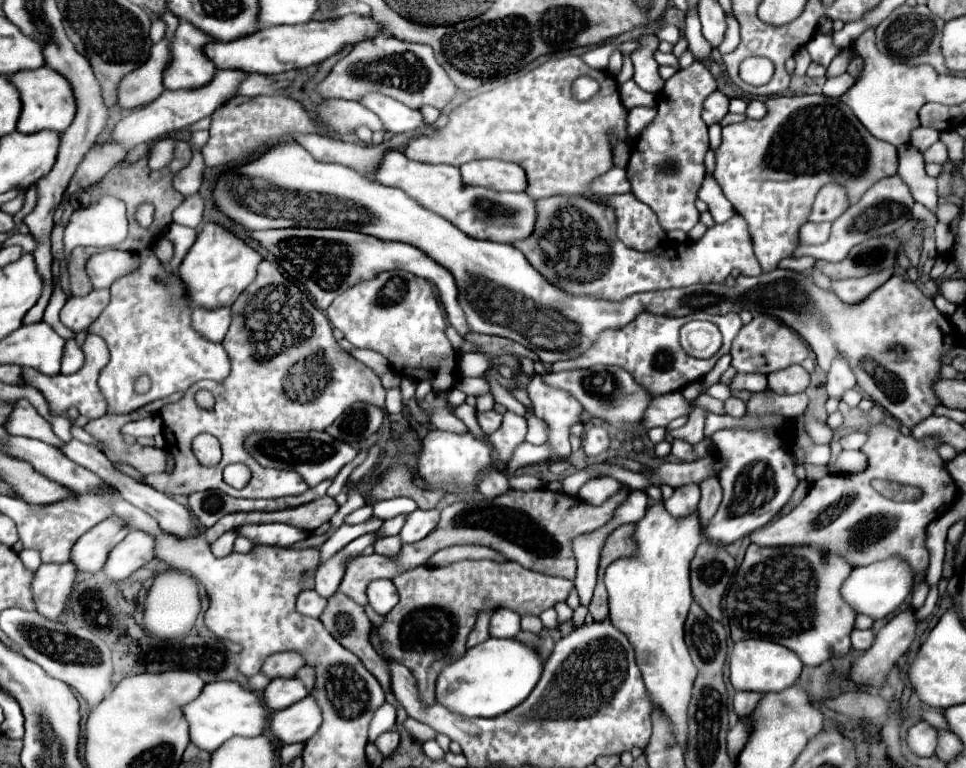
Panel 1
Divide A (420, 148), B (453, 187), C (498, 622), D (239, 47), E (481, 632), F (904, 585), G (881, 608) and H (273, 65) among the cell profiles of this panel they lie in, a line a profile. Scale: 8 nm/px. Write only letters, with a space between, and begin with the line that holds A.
A
B
C
D H
E
F G

